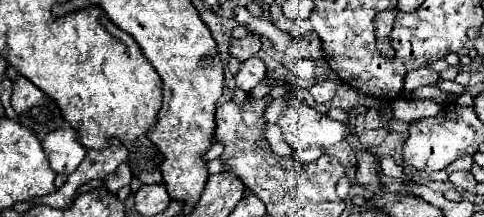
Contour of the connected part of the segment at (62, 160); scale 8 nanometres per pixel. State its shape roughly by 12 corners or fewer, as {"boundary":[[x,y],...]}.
{"boundary":[[72,127],[42,143],[54,173],[74,173],[86,155]]}

